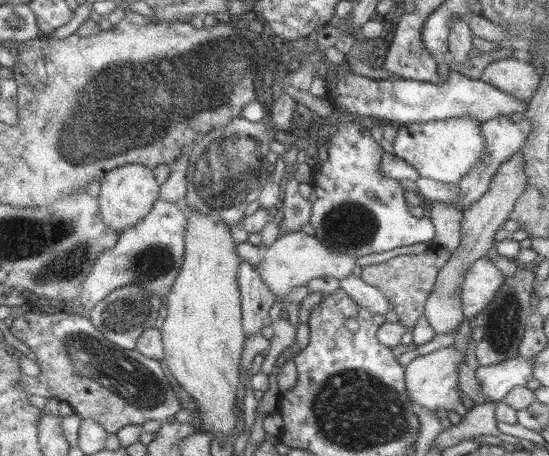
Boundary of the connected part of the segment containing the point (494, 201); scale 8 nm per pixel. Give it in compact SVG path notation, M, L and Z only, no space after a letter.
M519 153L511 155L496 168L495 174L489 181L487 190L469 205L461 214L459 222L459 242L451 257L441 265L433 289L427 295L423 306L423 317L435 335L456 332L459 323L464 320L459 302L459 286L463 282L463 274L478 258L485 256L487 250L495 242L495 232L503 223L511 218L512 206L515 199L523 192L525 173L523 159Z

